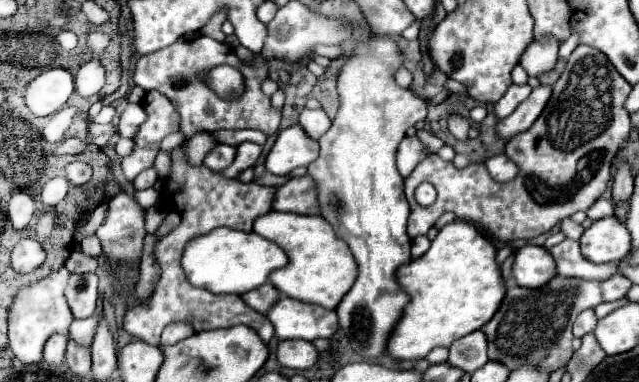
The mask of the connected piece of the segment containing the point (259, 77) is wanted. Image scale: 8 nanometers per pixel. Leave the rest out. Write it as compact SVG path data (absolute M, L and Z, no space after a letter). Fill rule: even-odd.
M197 37L191 41L177 41L173 45L169 45L167 49L143 55L137 61L137 69L135 69L135 83L145 89L157 89L159 93L163 93L179 111L181 115L181 133L185 135L185 139L189 139L195 133L207 131L219 131L219 129L259 129L265 135L273 135L279 129L281 123L281 111L273 109L269 103L269 97L261 91L261 83L267 79L269 69L267 63L263 61L263 57L255 55L253 65L243 63L235 51L227 45L227 43L219 43L211 37ZM217 65L231 65L235 69L239 69L245 77L245 93L235 101L235 103L225 103L223 99L219 99L207 85L203 85L199 81L199 73L213 69Z

